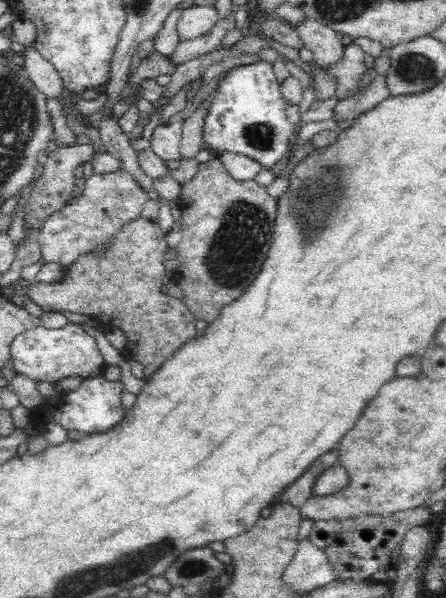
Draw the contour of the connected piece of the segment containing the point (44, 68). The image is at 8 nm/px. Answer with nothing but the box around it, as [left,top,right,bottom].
[23,48,65,98]

